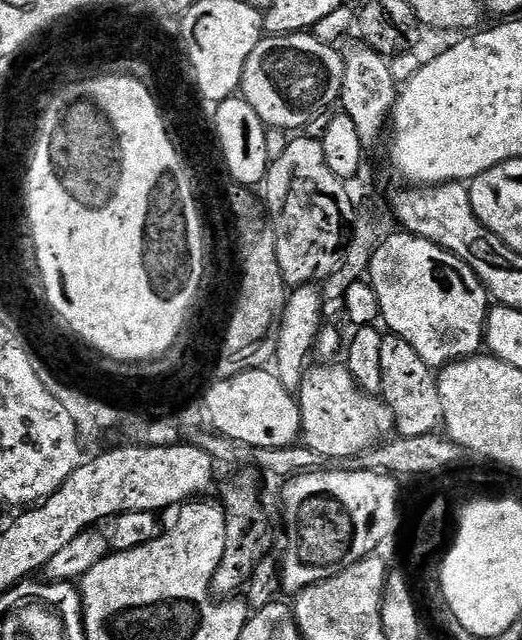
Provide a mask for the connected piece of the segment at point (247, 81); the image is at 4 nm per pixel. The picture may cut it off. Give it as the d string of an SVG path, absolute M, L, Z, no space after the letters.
M312 31L296 32L290 36L266 35L259 42L259 46L251 50L251 58L247 58L247 66L243 66L239 92L251 106L251 110L259 114L266 129L278 128L285 133L293 134L298 130L304 130L319 113L329 112L332 104L336 105L340 101L344 69L344 55L334 45L319 42Z

